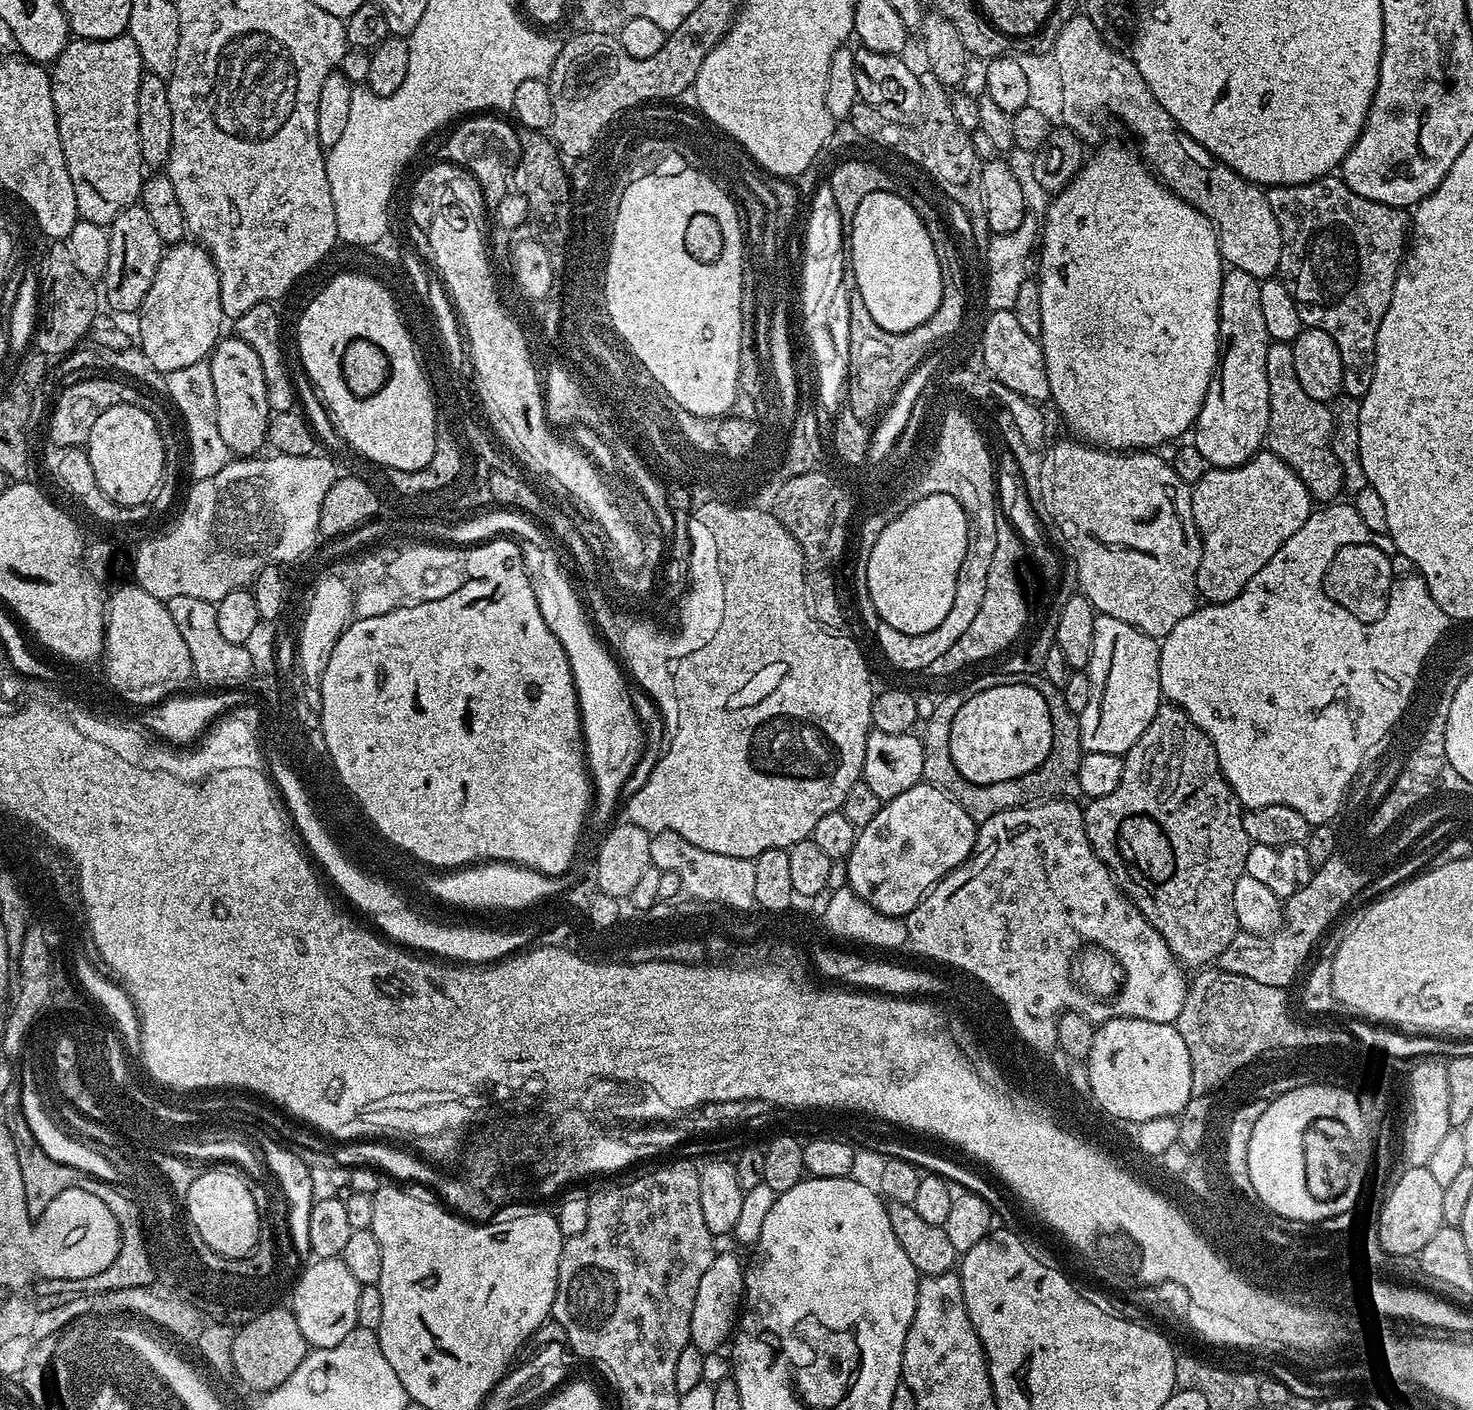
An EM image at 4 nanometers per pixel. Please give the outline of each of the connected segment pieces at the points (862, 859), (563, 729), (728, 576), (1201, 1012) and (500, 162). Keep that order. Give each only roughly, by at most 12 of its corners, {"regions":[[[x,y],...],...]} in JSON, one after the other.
{"regions":[[[883,803],[846,884],[904,918],[971,856],[976,832],[912,830]],[[532,585],[356,618],[318,704],[385,841],[567,873]],[[759,512],[618,642],[664,720],[631,824],[752,860],[864,775],[872,672]],[[1199,969],[1175,1023],[1192,1089],[1268,1044],[1344,1044],[1285,989]],[[476,114],[447,133],[447,163],[467,168],[485,205],[520,161],[517,129]]]}

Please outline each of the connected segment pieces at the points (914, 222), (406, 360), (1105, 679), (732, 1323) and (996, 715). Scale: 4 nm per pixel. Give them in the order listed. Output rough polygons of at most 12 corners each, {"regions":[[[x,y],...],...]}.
{"regions":[[[866,194],[850,276],[888,302],[888,330],[932,320],[944,279],[923,215]],[[336,276],[300,316],[302,372],[381,469],[435,452],[392,296]],[[1098,614],[1078,713],[1123,757],[1162,703],[1157,637]],[[717,1251],[698,1282],[690,1342],[719,1352],[738,1324],[745,1265]],[[991,685],[950,726],[973,784],[1030,774],[1052,749],[1038,690]]]}

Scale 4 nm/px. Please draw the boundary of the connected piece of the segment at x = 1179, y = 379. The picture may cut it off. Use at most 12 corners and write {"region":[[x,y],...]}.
{"region":[[1133,149],[1042,217],[1050,400],[1156,450],[1220,359],[1212,223]]}

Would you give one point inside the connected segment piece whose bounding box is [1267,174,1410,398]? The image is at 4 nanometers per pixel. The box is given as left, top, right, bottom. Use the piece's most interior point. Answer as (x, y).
(1341, 253)

